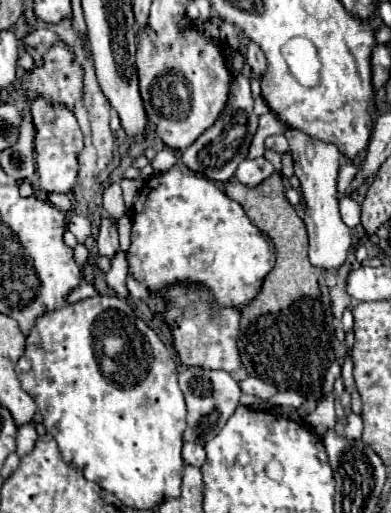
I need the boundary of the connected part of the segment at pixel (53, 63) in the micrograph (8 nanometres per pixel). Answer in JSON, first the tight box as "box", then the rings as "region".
{"box":[22,43,82,109],"region":[[[56,43],[48,49],[44,63],[36,65],[24,79],[22,79],[22,89],[28,93],[30,99],[42,97],[50,105],[64,105],[68,109],[74,109],[78,101],[82,101],[82,67],[74,61],[74,53],[66,43]]]}

